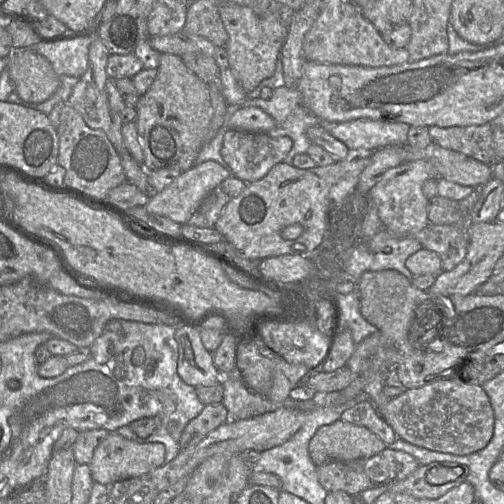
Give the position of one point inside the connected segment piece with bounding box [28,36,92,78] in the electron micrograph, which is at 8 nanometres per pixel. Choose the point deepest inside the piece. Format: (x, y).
(69, 57)

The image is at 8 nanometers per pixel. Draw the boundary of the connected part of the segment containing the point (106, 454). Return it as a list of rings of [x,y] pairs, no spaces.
[[[110,432],[94,450],[89,464],[92,479],[95,483],[110,484],[149,473],[165,463],[165,450],[164,444],[159,442],[139,443]]]

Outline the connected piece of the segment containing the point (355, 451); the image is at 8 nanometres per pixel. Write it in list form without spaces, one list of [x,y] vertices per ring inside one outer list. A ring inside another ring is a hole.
[[[342,419],[321,426],[309,442],[309,454],[316,466],[331,460],[352,461],[370,458],[386,444],[363,426]]]

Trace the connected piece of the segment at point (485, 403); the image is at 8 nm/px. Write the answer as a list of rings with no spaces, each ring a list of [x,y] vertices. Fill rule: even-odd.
[[[439,380],[408,389],[380,409],[381,417],[405,441],[430,450],[467,455],[483,449],[494,432],[494,411],[480,385],[460,380]]]

